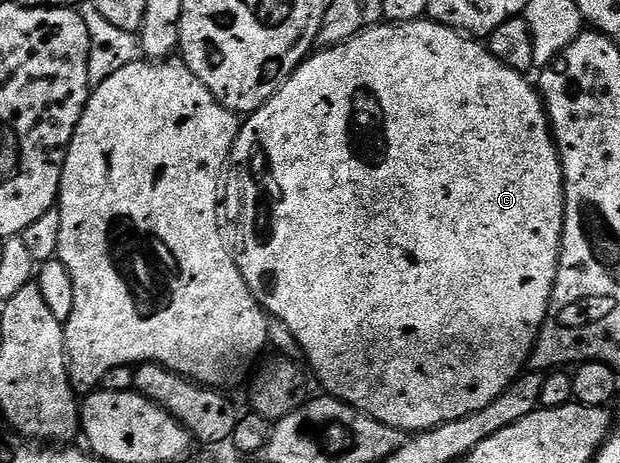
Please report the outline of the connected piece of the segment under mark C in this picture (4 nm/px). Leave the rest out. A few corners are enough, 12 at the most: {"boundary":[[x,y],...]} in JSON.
{"boundary":[[430,18],[308,55],[240,261],[418,434],[524,371],[559,269],[536,85]]}

